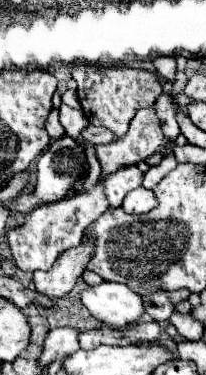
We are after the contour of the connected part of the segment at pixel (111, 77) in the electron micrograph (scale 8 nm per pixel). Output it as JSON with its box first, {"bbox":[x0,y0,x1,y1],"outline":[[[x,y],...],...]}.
{"bbox":[73,67,161,137],"outline":[[[79,67],[73,69],[73,79],[77,81],[77,97],[81,101],[83,113],[91,125],[107,127],[117,137],[125,135],[131,119],[141,107],[151,107],[161,93],[159,75],[155,71],[133,69],[133,67]]]}

